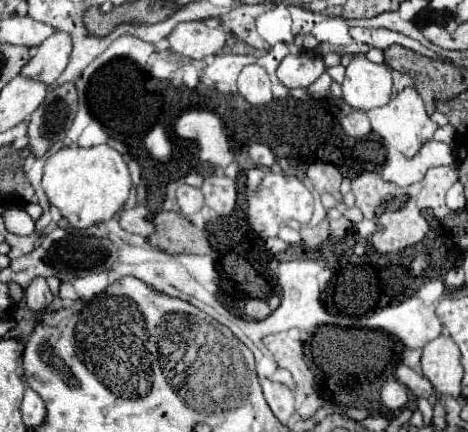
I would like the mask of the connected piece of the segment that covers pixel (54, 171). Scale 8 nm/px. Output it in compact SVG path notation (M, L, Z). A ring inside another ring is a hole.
M107 144L95 148L67 146L47 158L43 190L73 228L89 228L91 224L111 220L121 210L131 190L131 176L123 156Z

